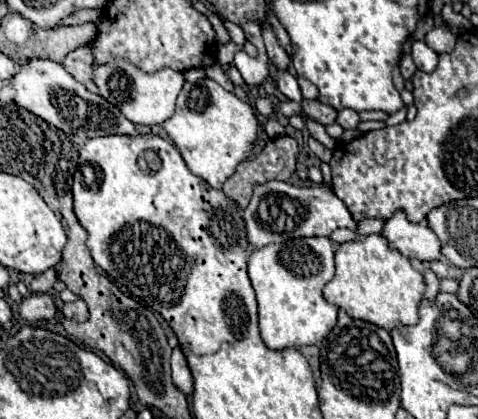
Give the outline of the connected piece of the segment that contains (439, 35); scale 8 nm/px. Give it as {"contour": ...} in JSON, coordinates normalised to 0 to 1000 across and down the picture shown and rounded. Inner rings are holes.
{"contour":[[[925,55],[921,64],[908,64],[891,84],[891,107],[912,126],[941,126],[950,117],[950,103],[954,103],[954,84],[941,74],[933,55]]]}

